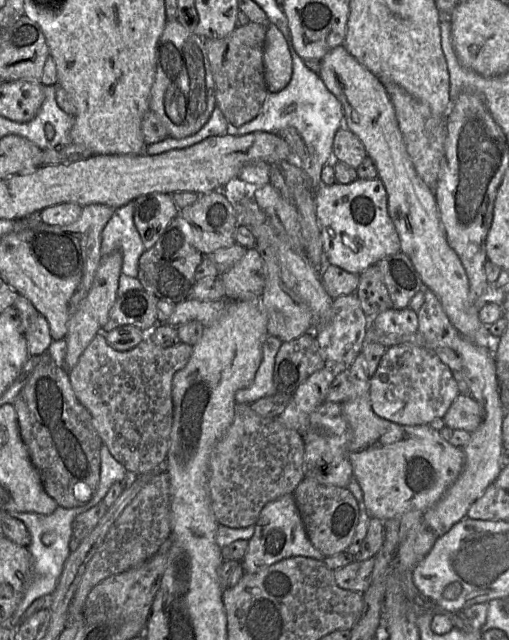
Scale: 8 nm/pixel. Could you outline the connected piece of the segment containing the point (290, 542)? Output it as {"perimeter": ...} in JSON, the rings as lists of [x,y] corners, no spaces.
{"perimeter":[[[294,493],[268,502],[261,510],[254,527],[254,534],[248,540],[248,548],[242,561],[246,573],[256,573],[283,559],[295,556],[324,559],[323,554],[314,547],[307,536]]]}

